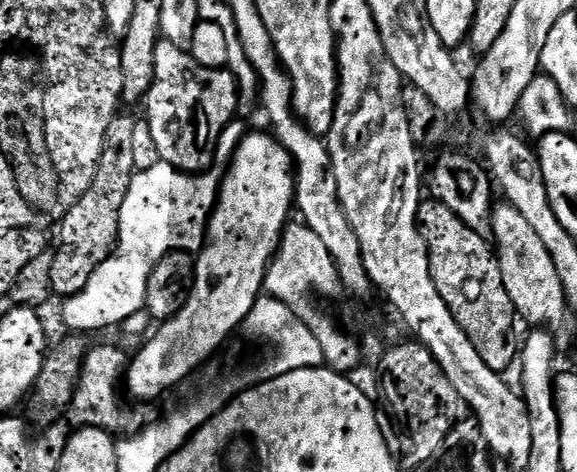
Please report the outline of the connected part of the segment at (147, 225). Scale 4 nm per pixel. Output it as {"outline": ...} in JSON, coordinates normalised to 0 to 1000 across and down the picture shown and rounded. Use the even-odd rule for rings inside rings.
{"outline":[[[277,343],[260,358],[243,358],[231,367],[227,403],[220,403],[220,419],[213,419],[213,445],[206,453],[206,496],[203,523],[196,538],[158,581],[158,597],[137,614],[137,623],[118,629],[113,644],[114,697],[133,708],[163,708],[173,695],[196,695],[215,689],[227,665],[251,653],[255,631],[255,597],[262,589],[262,572],[291,534],[347,536],[355,523],[362,487],[362,462],[369,439],[376,432],[376,411],[383,403],[385,367],[376,360],[355,360],[347,369],[315,362],[296,347]]]}

